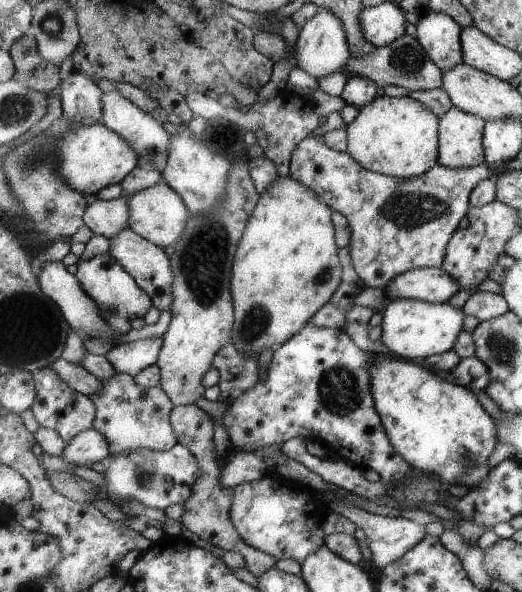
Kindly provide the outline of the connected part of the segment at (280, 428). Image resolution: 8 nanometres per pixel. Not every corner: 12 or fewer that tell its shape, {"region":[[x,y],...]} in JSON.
{"region":[[307,325],[228,405],[234,451],[303,437],[377,470],[395,450],[375,354]]}

